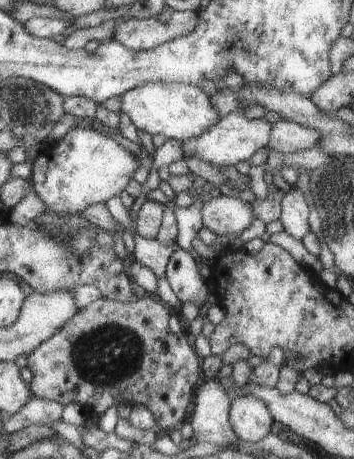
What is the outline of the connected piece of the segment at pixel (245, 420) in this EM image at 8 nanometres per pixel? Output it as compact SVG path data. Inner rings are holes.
M239 395L231 400L230 420L237 439L257 443L273 426L272 413L266 403L255 395Z

